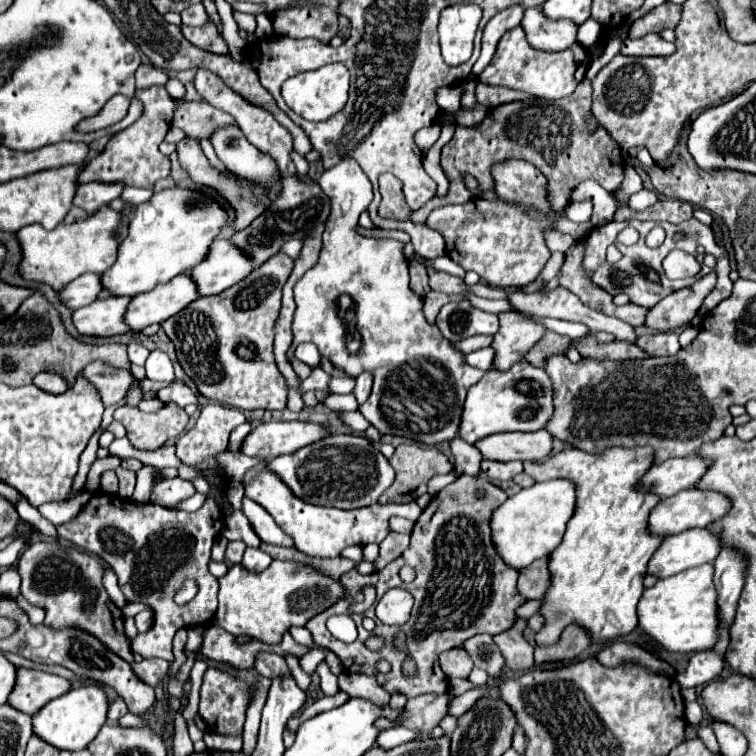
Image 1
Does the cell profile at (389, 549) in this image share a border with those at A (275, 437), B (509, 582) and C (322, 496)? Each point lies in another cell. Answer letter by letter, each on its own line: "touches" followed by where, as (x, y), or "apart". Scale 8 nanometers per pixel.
A: apart
B: touches (397, 557)
C: apart

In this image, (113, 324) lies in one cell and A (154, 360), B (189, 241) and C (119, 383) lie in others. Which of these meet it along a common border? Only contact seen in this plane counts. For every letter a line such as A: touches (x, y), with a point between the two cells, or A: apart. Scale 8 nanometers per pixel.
A: apart
B: touches (119, 295)
C: apart

